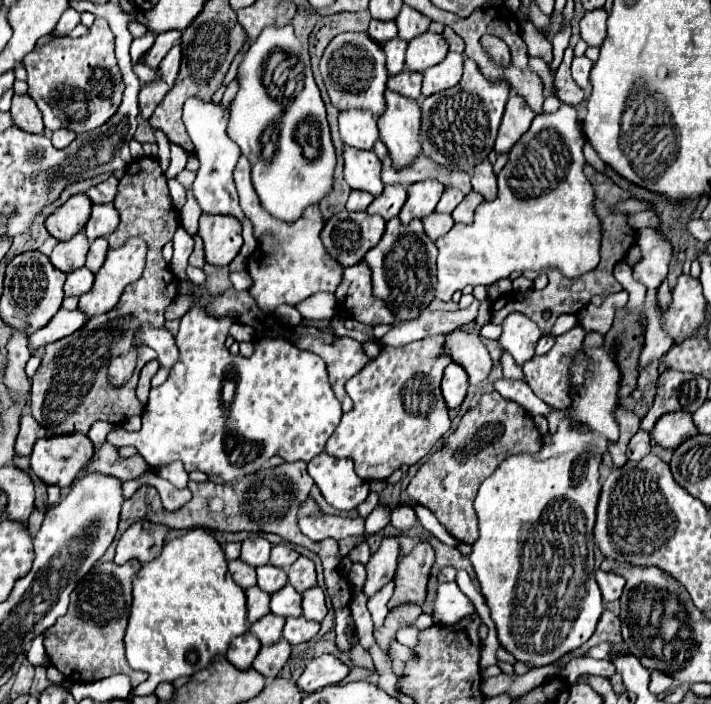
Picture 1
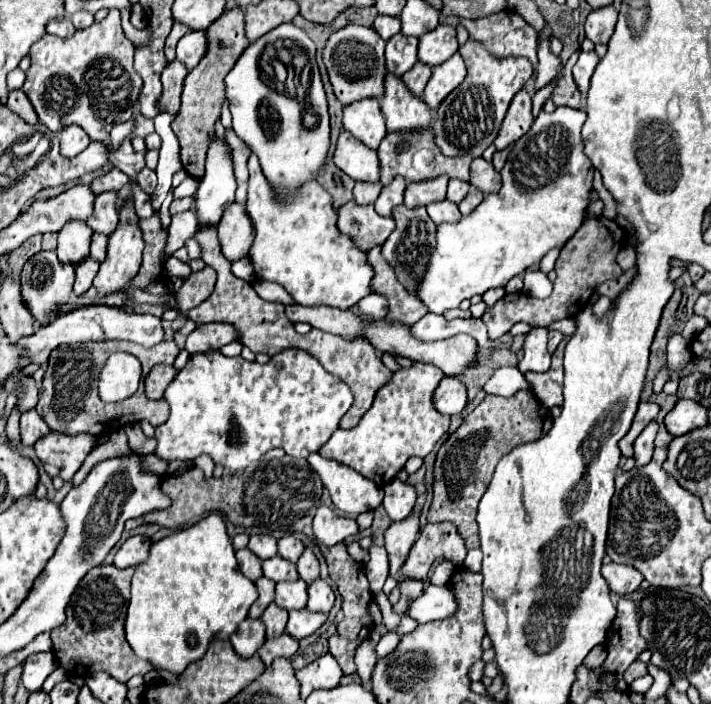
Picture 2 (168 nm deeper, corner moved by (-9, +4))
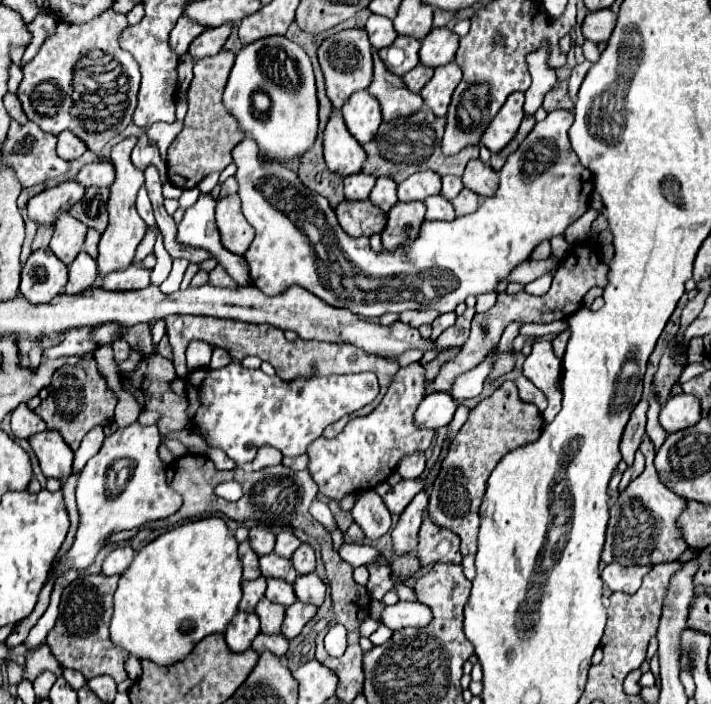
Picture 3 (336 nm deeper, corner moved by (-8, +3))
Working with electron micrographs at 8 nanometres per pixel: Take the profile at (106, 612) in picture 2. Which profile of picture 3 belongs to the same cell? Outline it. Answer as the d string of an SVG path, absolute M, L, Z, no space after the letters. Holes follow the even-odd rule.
M81 573L79 579L69 583L63 589L61 605L59 605L59 619L55 627L51 629L51 635L47 635L47 645L51 647L51 653L59 661L61 667L77 669L85 675L85 679L91 679L95 675L111 675L115 683L121 683L129 679L125 671L125 661L129 657L127 651L121 647L115 647L109 637L109 623L113 617L113 593L117 589L119 575L85 575Z

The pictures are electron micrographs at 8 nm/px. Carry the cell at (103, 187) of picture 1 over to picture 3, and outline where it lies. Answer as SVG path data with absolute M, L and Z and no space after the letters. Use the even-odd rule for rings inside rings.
M103 161L85 165L77 175L77 183L81 183L83 187L111 187L113 179L115 179L113 165Z

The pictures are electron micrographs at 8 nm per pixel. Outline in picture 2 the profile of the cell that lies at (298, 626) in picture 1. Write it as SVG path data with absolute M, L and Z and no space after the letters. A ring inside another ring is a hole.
M302 608L302 610L290 610L290 620L286 624L286 632L300 640L300 638L306 638L310 634L314 634L322 624L326 622L326 614L320 614L320 612L310 612L308 608Z

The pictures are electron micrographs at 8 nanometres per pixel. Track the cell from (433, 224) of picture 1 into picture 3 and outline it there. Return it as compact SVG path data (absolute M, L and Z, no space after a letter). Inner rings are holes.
M443 195L429 197L429 199L425 201L425 205L427 205L427 215L425 215L427 221L437 221L437 219L451 221L451 219L455 219L453 205L451 205L447 199L443 199Z

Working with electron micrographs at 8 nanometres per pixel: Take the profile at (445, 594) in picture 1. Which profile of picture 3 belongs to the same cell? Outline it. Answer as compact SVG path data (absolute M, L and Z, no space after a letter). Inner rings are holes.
M399 601L383 611L383 623L395 631L405 627L427 627L431 619L431 609L421 601Z

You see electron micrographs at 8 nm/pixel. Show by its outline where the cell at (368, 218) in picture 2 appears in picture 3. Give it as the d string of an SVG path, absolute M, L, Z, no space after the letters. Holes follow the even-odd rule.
M369 199L365 201L343 201L335 209L339 225L351 237L371 237L383 231L387 215L379 211Z

